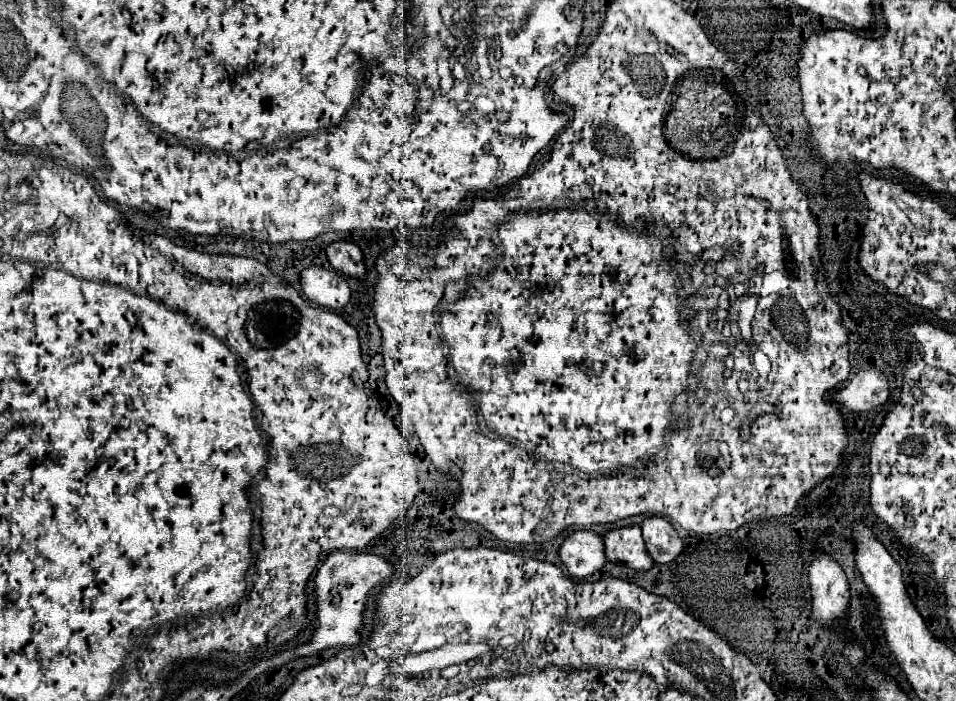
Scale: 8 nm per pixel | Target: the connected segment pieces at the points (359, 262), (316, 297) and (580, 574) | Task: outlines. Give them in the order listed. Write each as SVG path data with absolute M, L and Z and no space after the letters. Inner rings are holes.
M333 242L327 246L327 260L331 266L347 276L353 278L363 278L365 276L365 266L363 266L363 254L353 242Z
M311 266L301 272L301 288L313 304L327 310L339 310L351 298L349 286L343 276L319 266Z
M591 530L573 532L561 546L559 556L573 578L589 578L607 562L603 538Z

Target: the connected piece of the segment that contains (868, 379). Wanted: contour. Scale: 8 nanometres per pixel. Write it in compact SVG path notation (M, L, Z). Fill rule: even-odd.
M865 368L857 372L841 390L833 392L833 402L841 408L867 412L875 406L885 404L889 400L889 394L891 388L887 376L877 368Z

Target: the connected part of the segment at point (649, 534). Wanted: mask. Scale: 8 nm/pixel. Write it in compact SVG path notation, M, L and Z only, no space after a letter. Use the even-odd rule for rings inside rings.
M659 516L647 518L641 530L643 530L647 550L657 564L669 564L683 552L683 540L669 524L669 520Z

